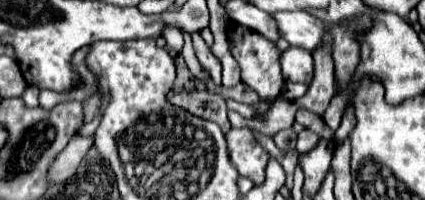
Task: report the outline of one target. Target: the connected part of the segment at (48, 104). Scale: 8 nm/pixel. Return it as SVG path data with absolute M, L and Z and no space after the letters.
M41 91L41 95L39 95L39 107L43 107L43 109L53 109L61 101L69 101L69 93L67 95L57 95L53 91Z

